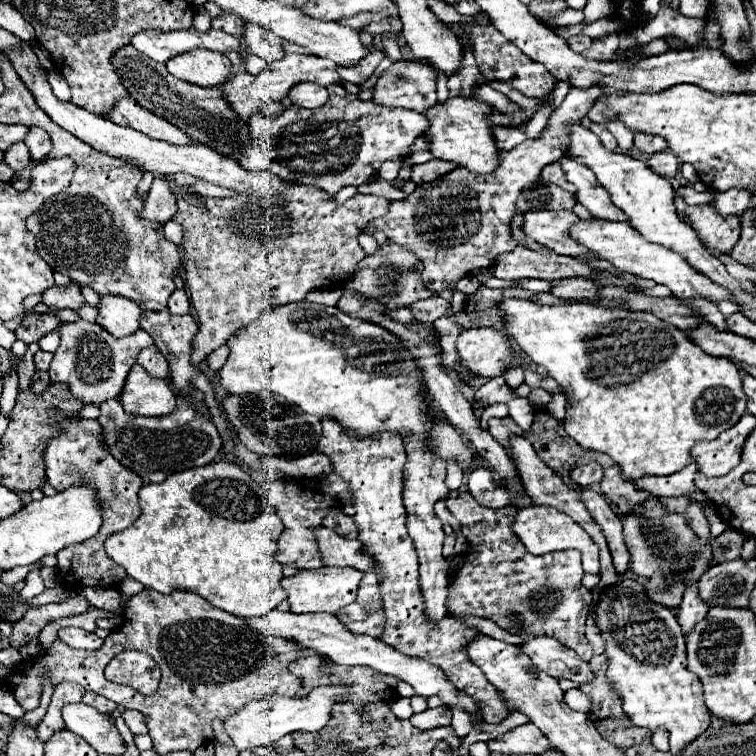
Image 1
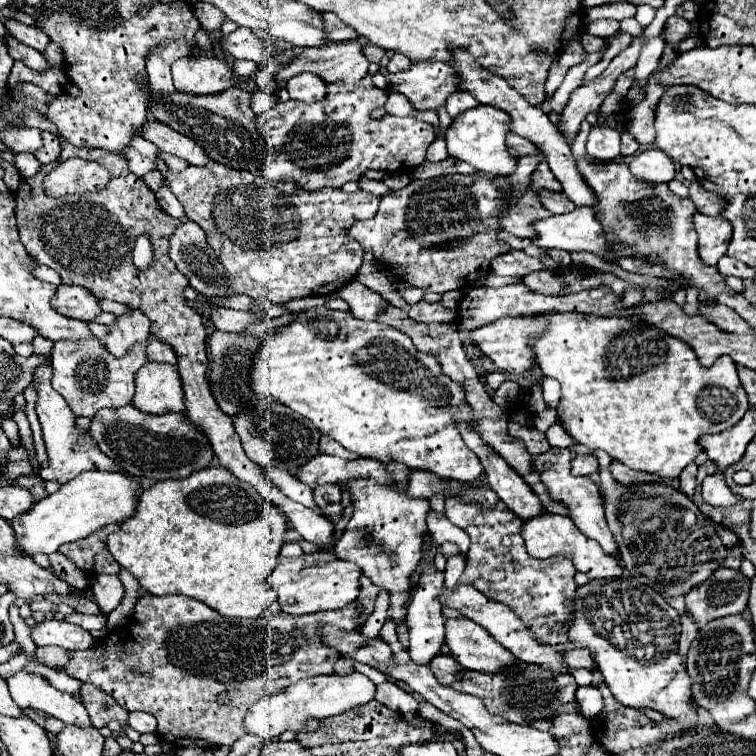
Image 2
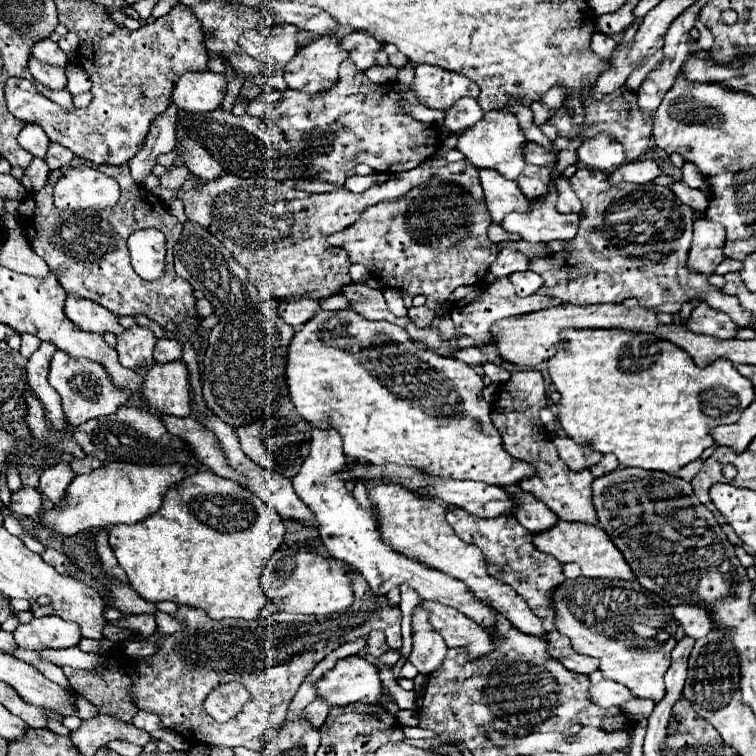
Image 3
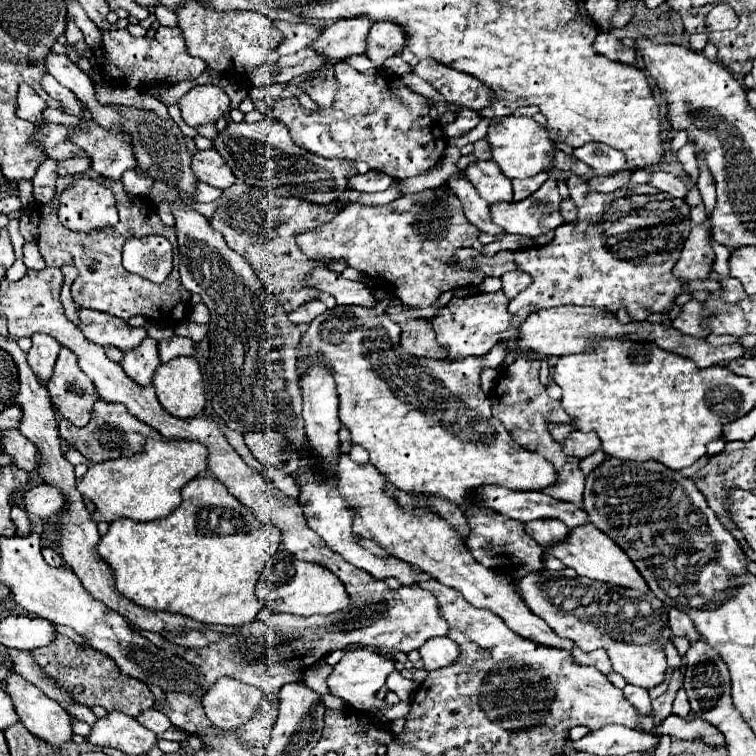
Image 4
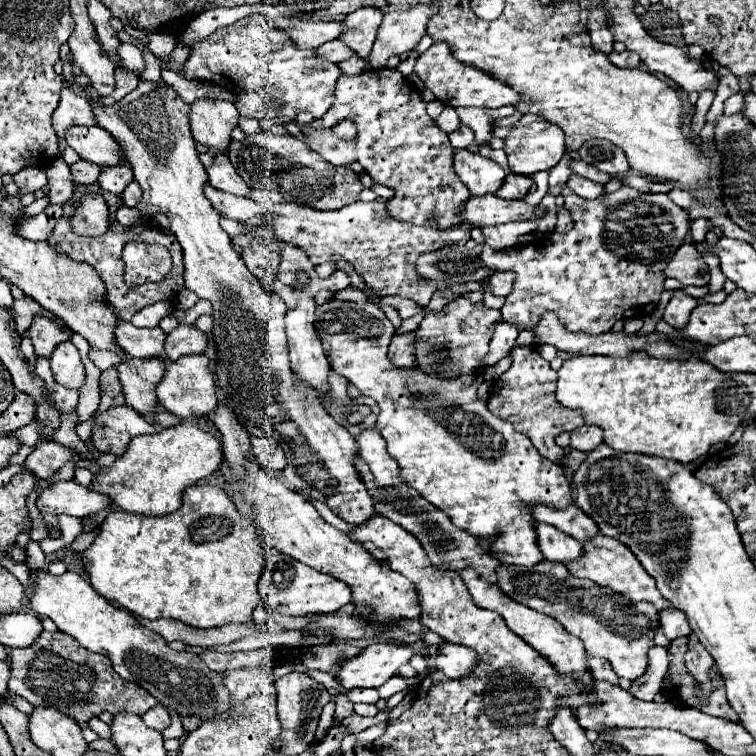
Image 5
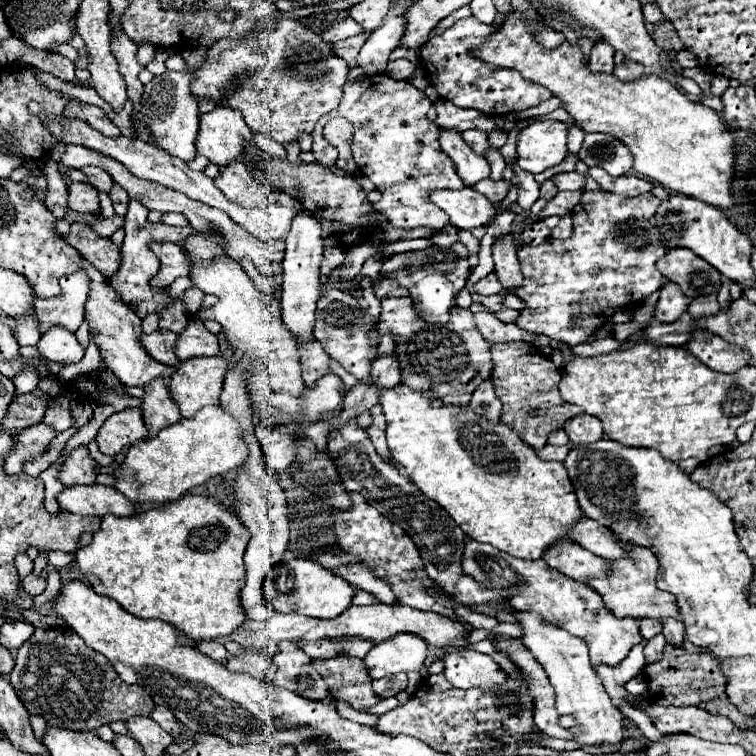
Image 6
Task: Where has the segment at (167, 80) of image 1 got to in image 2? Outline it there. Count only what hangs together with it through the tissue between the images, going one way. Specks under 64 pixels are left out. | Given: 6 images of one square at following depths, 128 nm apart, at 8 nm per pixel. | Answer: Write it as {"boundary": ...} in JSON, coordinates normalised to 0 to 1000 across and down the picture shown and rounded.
{"boundary":[[[307,116],[286,127],[249,127],[243,122],[230,122],[228,132],[206,135],[201,130],[198,153],[222,164],[233,175],[254,183],[270,196],[270,201],[288,217],[310,225],[341,228],[352,217],[354,193],[347,177],[339,172],[339,151],[331,143],[331,124],[320,116]]]}

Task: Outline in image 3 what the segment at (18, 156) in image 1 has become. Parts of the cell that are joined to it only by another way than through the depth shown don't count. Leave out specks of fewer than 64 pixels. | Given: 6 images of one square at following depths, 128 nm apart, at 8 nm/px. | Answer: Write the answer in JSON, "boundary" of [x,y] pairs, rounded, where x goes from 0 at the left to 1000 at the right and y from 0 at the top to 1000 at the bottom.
{"boundary":[[[45,209],[42,217],[32,225],[32,249],[37,254],[53,254],[61,241],[63,241],[63,230],[66,230],[66,222],[61,217],[61,212],[53,212],[53,209]]]}

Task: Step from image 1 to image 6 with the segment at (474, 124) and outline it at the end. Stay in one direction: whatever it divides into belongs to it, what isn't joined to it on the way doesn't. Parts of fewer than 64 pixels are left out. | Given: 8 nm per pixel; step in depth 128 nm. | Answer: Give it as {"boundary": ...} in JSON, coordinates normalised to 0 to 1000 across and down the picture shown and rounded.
{"boundary":[[[714,159],[685,177],[685,217],[701,230],[741,217],[751,204],[751,167],[738,159]]]}

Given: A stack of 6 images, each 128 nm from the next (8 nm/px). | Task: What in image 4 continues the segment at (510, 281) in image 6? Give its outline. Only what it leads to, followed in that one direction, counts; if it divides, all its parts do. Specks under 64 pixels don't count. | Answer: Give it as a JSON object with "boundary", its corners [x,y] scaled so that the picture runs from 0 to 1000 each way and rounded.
{"boundary":[[[601,230],[595,233],[593,243],[598,243],[606,265],[611,267],[611,275],[614,275],[614,283],[616,288],[635,304],[635,307],[643,307],[643,310],[667,310],[667,304],[656,296],[651,296],[648,286],[646,286],[646,270],[640,262],[635,262],[635,257],[624,249],[624,243],[619,243],[619,238],[614,238],[611,230]]]}

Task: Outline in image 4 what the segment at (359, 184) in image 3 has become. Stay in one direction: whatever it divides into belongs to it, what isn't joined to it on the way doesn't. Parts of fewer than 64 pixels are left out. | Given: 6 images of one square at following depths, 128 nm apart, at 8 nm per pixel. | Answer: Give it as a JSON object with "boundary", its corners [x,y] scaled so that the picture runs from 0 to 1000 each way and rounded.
{"boundary":[[[487,225],[484,230],[468,233],[463,238],[463,249],[468,251],[481,251],[481,254],[497,254],[497,251],[511,251],[519,246],[519,238],[513,233],[508,233],[505,228],[497,225]]]}

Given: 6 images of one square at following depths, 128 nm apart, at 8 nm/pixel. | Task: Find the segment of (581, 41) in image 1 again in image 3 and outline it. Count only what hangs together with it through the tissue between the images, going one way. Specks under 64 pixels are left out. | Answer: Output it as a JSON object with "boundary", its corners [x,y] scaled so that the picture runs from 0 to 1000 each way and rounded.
{"boundary":[[[788,42],[788,45],[783,48],[783,66],[786,66],[794,77],[807,79],[810,71],[815,69],[815,63],[817,63],[817,58],[815,58],[807,48],[802,48],[802,45],[796,45],[796,42]]]}

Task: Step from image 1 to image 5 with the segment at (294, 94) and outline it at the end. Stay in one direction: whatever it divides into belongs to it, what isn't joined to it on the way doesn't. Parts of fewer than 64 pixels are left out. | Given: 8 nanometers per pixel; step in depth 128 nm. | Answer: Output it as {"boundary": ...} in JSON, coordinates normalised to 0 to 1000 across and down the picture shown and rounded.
{"boundary":[[[492,8],[474,11],[471,16],[460,19],[455,26],[452,56],[466,61],[474,69],[474,74],[484,77],[492,66],[492,58],[497,53],[505,24],[508,24],[508,19],[503,11],[492,11]]]}

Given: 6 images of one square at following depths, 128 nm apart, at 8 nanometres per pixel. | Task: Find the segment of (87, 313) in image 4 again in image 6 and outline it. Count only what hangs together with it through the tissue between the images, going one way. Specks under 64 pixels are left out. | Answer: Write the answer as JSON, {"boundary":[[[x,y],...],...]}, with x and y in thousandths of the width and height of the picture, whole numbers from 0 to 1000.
{"boundary":[[[206,437],[201,442],[190,442],[190,458],[196,458],[196,468],[206,471],[206,476],[212,476],[217,481],[228,481],[228,484],[238,481],[235,471],[230,468],[233,450],[235,450],[235,442],[222,439],[222,437]]]}

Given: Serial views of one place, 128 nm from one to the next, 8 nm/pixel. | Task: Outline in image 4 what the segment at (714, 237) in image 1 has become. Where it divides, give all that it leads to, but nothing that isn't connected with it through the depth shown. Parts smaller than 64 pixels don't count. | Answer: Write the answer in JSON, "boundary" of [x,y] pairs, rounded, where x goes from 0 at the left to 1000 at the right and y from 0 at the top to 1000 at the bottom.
{"boundary":[[[931,296],[918,299],[902,336],[889,354],[889,362],[902,370],[934,370],[939,365],[939,349],[944,347],[944,333],[939,328],[939,307]]]}

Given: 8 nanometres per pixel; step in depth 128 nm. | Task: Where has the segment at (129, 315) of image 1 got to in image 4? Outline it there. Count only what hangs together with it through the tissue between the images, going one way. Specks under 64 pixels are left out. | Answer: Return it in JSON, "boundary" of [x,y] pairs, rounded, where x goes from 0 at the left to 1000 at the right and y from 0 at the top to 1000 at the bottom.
{"boundary":[[[196,447],[193,455],[185,455],[185,460],[175,460],[175,466],[164,468],[159,484],[175,500],[183,511],[198,511],[201,497],[206,487],[212,484],[212,471],[206,460],[206,450]]]}

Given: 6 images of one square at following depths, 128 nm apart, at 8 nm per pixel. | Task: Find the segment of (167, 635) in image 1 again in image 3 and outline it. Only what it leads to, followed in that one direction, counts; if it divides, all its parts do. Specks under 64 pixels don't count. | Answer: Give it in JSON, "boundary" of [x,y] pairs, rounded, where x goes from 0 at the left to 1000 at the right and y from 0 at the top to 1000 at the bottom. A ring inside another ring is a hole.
{"boundary":[[[460,754],[458,759],[463,762],[468,796],[450,820],[421,820],[421,815],[378,810],[365,810],[354,820],[339,817],[331,823],[307,817],[280,820],[272,810],[238,802],[233,817],[249,831],[217,844],[206,865],[183,878],[185,894],[175,897],[183,937],[209,944],[217,963],[235,968],[251,984],[323,987],[344,995],[349,989],[349,968],[378,952],[384,926],[394,907],[434,862],[471,844],[484,844],[495,833],[511,839],[511,852],[519,860],[529,860],[532,854],[529,804],[516,802],[511,788],[495,786],[474,754]],[[304,899],[320,902],[331,913],[333,929],[323,934],[325,939],[320,939],[310,955],[288,958],[272,944],[267,929],[291,902]]]}

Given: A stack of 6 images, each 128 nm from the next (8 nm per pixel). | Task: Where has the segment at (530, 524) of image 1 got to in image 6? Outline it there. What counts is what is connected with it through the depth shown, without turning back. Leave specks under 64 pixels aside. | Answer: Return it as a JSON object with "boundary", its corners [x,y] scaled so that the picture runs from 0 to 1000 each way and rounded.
{"boundary":[[[831,722],[836,728],[836,735],[831,741],[817,741],[810,743],[810,762],[804,767],[783,767],[783,778],[794,783],[799,799],[810,807],[810,812],[820,817],[860,817],[860,820],[873,820],[878,823],[881,817],[897,817],[899,804],[894,799],[894,788],[886,783],[876,783],[868,775],[868,762],[870,762],[870,735],[860,730],[860,725],[849,722]]]}

